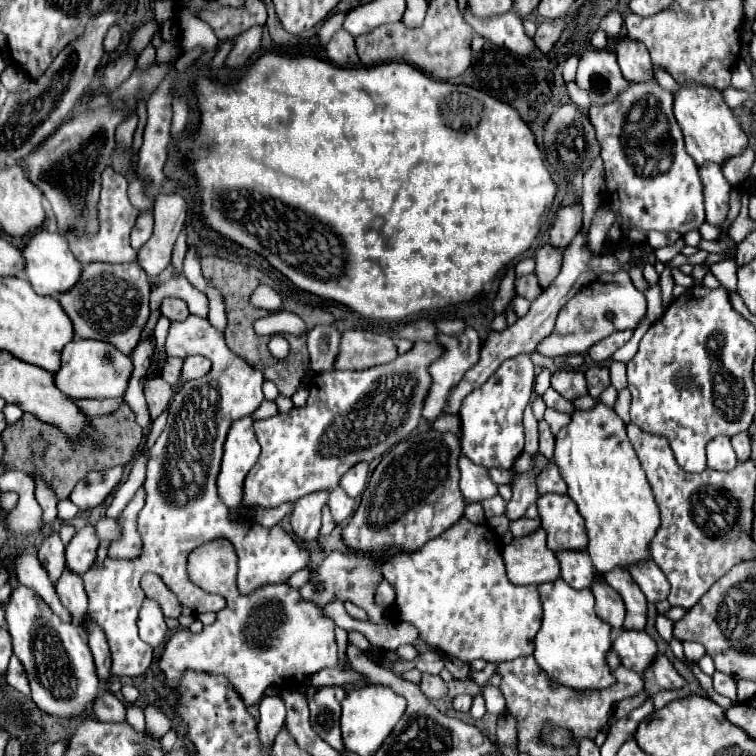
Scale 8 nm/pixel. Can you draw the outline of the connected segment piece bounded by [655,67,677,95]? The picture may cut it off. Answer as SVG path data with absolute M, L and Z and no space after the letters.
M655 67L655 77L659 79L657 83L659 85L663 85L671 95L675 95L675 87L677 87L677 81L667 73L667 71L663 71L663 69L659 69L659 67Z

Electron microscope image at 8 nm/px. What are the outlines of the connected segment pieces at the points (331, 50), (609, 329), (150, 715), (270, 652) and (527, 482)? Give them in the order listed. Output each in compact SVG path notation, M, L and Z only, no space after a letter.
M341 29L333 35L333 39L329 41L325 51L327 51L327 59L333 65L339 65L339 67L359 65L359 57L355 51L355 39L345 29Z
M619 271L615 275L601 275L597 281L583 287L559 313L557 325L549 337L545 337L537 351L547 357L565 357L565 355L585 355L595 343L609 337L615 331L635 329L645 317L647 301L641 291L635 289L629 275Z
M147 707L145 709L145 719L147 719L145 733L151 739L161 739L171 729L171 725L173 725L173 721L157 707Z
M289 583L259 587L259 591L251 591L251 595L227 595L227 607L217 613L217 621L205 627L201 633L191 633L189 629L179 629L165 643L159 667L165 673L165 683L175 687L183 669L191 667L197 671L213 671L229 677L233 687L241 693L243 701L251 707L255 705L265 689L269 687L299 687L309 679L309 675L333 667L333 653L337 651L335 643L335 621L323 613L321 607L307 603L299 595L299 589Z
M535 453L533 455L533 469L531 471L525 471L525 473L515 473L515 479L513 479L513 497L511 501L507 503L507 511L505 515L509 519L519 519L525 515L527 507L531 503L537 501L539 497L539 491L537 491L537 485L533 479L537 479L539 471L543 471L543 467L547 467L547 459L543 459L543 455Z

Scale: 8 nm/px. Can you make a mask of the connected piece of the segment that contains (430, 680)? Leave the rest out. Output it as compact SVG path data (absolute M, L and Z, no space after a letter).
M423 675L423 681L419 683L419 687L423 689L423 693L429 699L443 699L447 697L447 683L437 677L437 675Z

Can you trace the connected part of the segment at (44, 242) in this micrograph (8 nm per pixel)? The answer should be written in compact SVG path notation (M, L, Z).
M37 229L33 233L33 237L25 243L23 247L23 271L33 287L35 293L39 295L51 295L51 297L57 297L57 293L61 291L67 291L71 289L79 275L81 275L81 263L73 257L69 245L67 245L67 239L63 237L63 233L59 231L47 231L47 229Z

